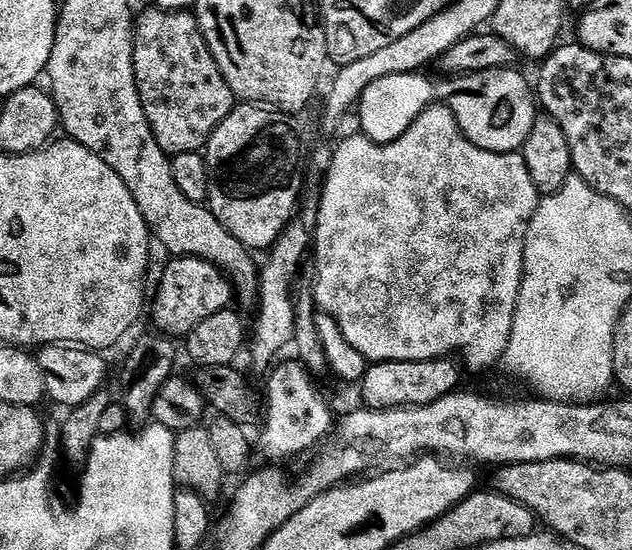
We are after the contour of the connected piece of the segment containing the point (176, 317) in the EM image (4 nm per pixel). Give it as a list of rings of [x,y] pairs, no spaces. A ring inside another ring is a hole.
[[[171,257],[169,261],[162,270],[162,279],[154,294],[154,307],[151,310],[149,307],[148,318],[150,314],[159,335],[171,340],[182,340],[192,332],[192,328],[196,328],[196,324],[227,309],[235,301],[236,295],[230,279],[208,260]]]

